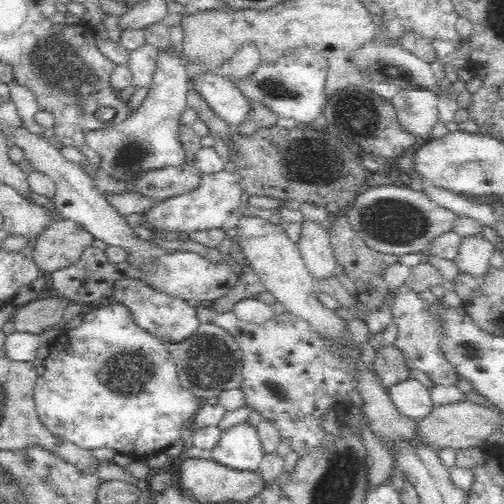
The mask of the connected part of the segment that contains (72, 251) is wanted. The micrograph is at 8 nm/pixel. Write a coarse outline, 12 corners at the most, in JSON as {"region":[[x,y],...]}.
{"region":[[56,220],[38,236],[32,261],[42,274],[72,266],[94,237]]}

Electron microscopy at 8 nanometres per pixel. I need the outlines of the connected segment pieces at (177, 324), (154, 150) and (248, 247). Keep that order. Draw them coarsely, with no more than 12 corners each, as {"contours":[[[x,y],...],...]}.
{"contours":[[[122,277],[110,293],[166,344],[200,326],[193,304]],[[160,51],[141,106],[88,131],[104,197],[184,162],[189,75]],[[243,215],[245,264],[292,315],[329,340],[346,322],[318,299],[298,246]]]}

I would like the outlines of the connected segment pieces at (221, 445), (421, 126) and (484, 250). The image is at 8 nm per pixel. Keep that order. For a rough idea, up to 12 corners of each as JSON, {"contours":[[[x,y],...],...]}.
{"contours":[[[257,427],[223,431],[215,462],[256,473],[264,455]],[[400,89],[390,101],[406,132],[430,138],[437,94]],[[484,236],[464,238],[453,259],[460,273],[488,274],[495,247]]]}

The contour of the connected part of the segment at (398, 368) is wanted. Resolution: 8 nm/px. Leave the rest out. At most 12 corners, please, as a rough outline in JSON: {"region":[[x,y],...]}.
{"region":[[382,345],[373,374],[386,391],[408,380],[402,350]]}

